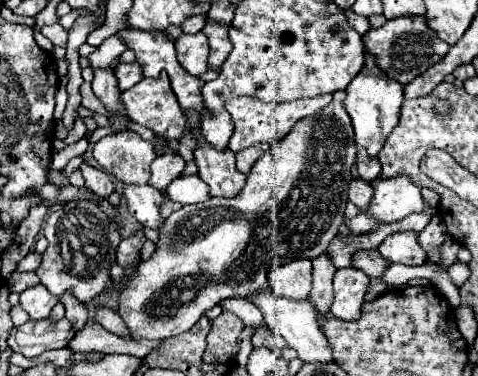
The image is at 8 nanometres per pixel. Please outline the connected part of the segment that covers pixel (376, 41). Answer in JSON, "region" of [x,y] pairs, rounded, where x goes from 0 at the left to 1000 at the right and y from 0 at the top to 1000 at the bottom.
{"region":[[[831,45],[814,51],[801,72],[772,77],[759,93],[764,136],[780,141],[789,152],[789,173],[805,189],[810,205],[851,226],[872,199],[881,199],[889,184],[923,162],[944,120],[923,109],[906,77],[897,77],[897,61],[889,45]]]}

